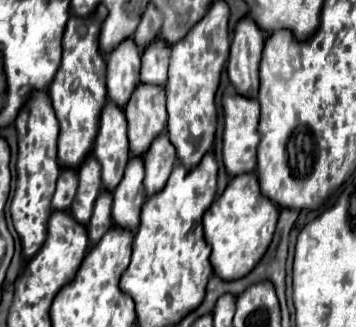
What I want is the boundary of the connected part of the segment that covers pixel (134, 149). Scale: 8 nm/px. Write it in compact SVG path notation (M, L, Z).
M138 84L124 106L130 154L144 156L146 148L166 128L166 92L156 84Z

